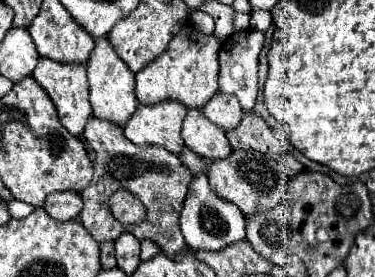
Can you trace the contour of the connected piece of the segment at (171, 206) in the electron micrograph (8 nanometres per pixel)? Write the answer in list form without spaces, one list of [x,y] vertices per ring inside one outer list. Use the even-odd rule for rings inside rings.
[[[97,117],[89,119],[89,123],[83,131],[83,137],[87,139],[87,143],[97,153],[95,163],[93,163],[93,171],[95,171],[93,181],[81,193],[81,199],[85,203],[85,207],[81,211],[81,223],[93,235],[93,239],[97,243],[117,241],[117,237],[121,233],[131,231],[139,241],[151,239],[153,243],[157,243],[161,253],[165,253],[169,257],[175,257],[181,251],[185,251],[187,243],[185,243],[181,229],[179,229],[179,215],[181,215],[183,201],[187,197],[193,175],[181,163],[181,159],[177,155],[171,155],[169,151],[165,151],[161,147],[149,147],[149,145],[139,147],[139,145],[135,145],[123,135],[121,127],[117,127],[109,121],[97,119]],[[119,189],[131,191],[147,207],[147,219],[141,225],[123,227],[111,215],[109,197]]]

